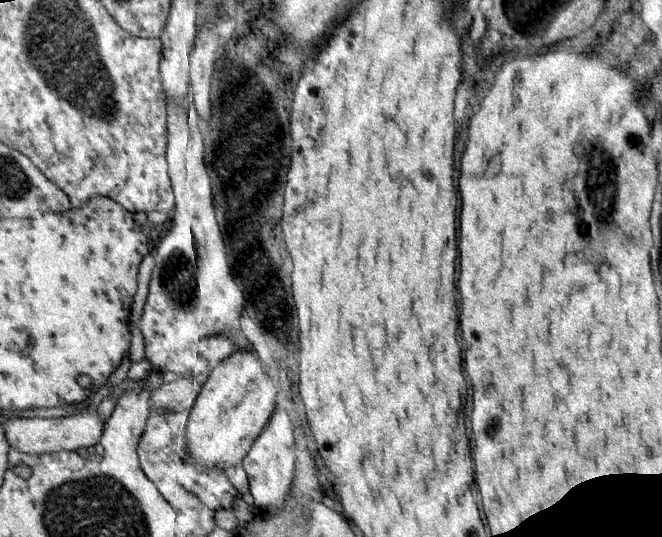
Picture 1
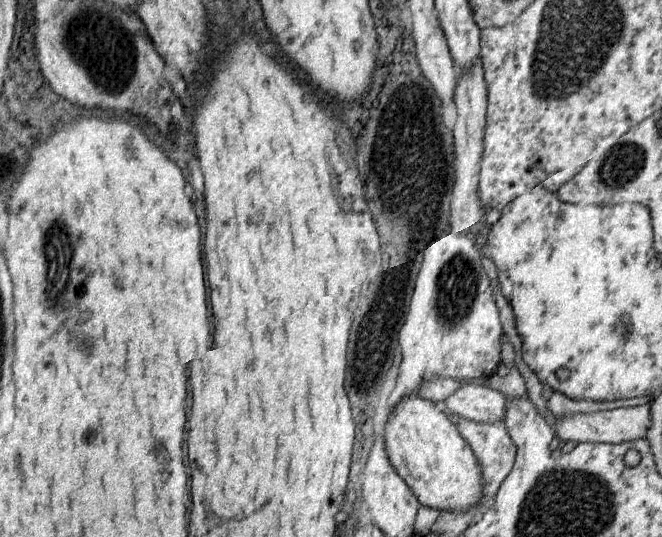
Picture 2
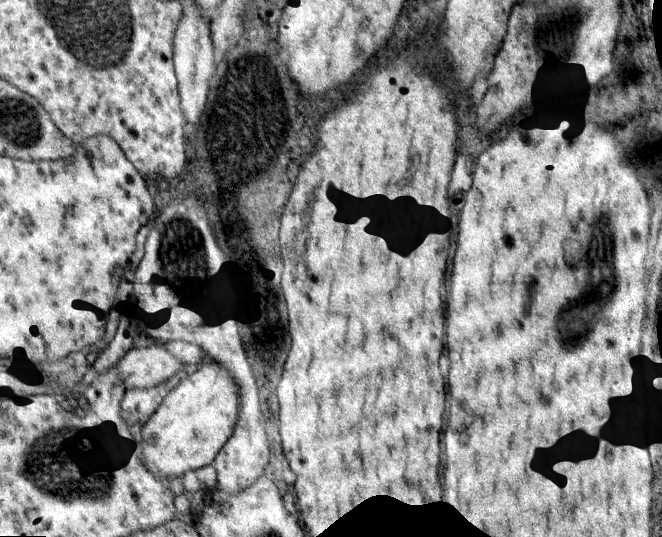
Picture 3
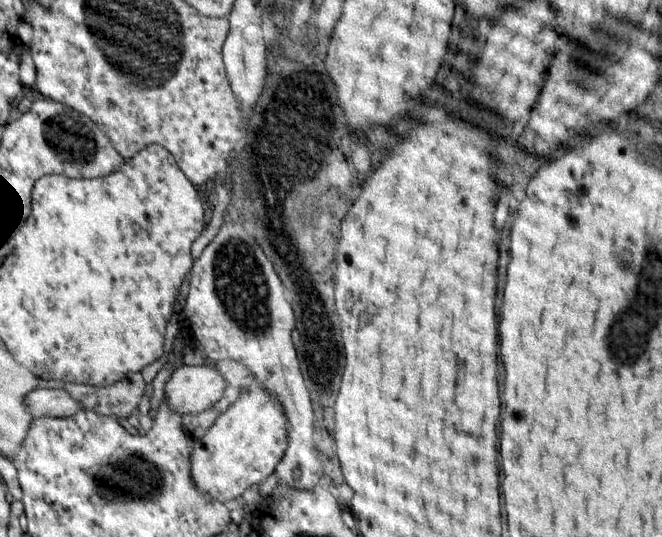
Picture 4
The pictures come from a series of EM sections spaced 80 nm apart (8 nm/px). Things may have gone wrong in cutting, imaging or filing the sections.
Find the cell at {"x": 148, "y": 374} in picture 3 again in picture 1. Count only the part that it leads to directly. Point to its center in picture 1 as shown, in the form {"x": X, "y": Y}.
{"x": 178, "y": 394}

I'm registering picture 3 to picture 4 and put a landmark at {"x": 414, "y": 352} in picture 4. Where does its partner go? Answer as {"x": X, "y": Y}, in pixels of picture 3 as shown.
{"x": 358, "y": 341}

